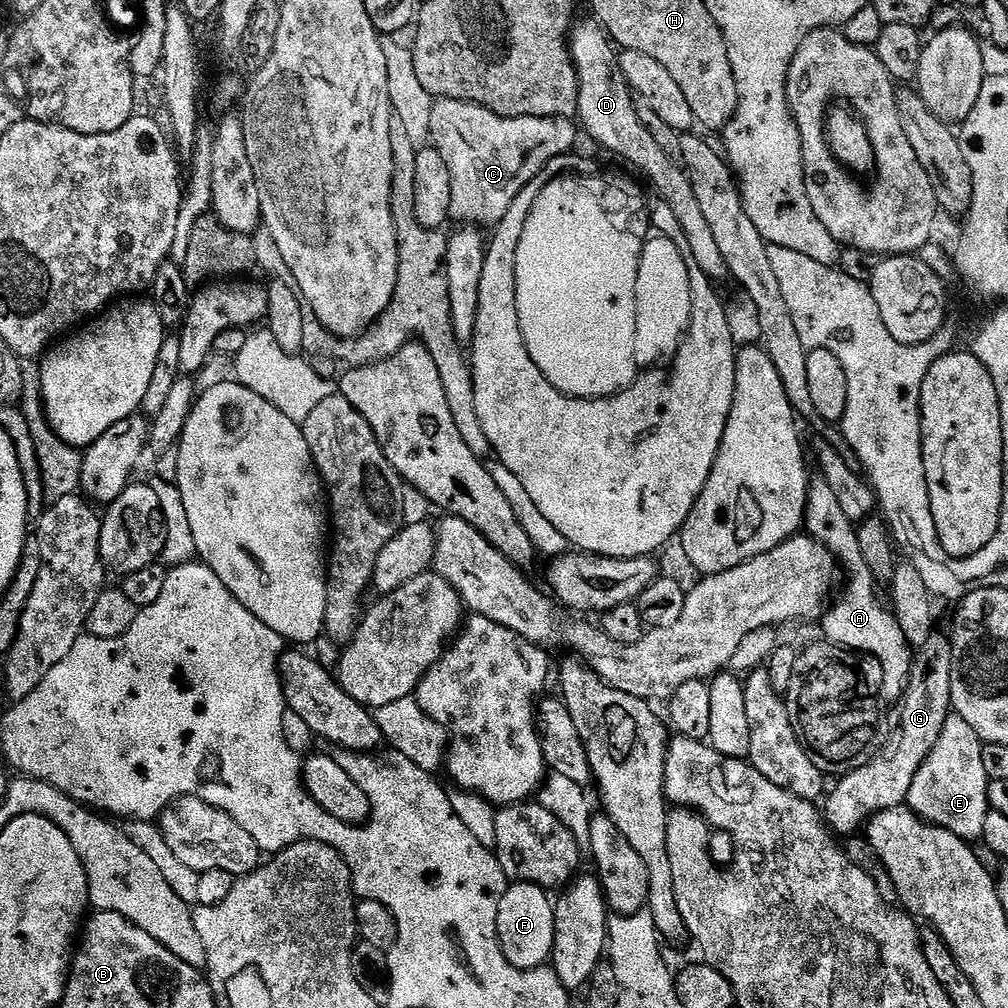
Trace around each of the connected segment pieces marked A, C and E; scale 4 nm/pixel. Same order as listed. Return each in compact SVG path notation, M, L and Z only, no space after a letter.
M816 478L808 486L808 505L804 511L803 527L807 535L813 536L837 561L848 571L848 585L844 593L825 611L822 617L824 624L823 639L835 644L837 648L847 648L848 651L870 656L882 666L884 687L882 696L885 701L895 702L904 695L904 687L912 673L912 657L914 649L908 644L906 635L899 629L895 614L886 603L885 597L880 597L878 582L866 566L862 558L862 550L858 546L858 534L853 521L846 518L837 499L834 498L830 486L824 479Z
M437 99L430 110L431 143L442 154L450 170L450 217L460 226L475 226L481 230L491 229L510 210L510 202L522 194L526 182L538 175L549 162L559 156L567 156L576 144L576 128L567 116L527 116L506 118L494 114L477 104L461 100Z
M955 714L946 718L946 726L942 726L942 738L934 745L934 750L922 762L918 774L914 774L914 786L910 786L906 804L921 820L933 824L938 828L950 830L958 838L969 842L979 841L982 837L982 826L986 826L986 814L990 811L988 806L988 782L989 779L983 774L977 774L978 760L978 737L974 726L966 722L966 718Z

